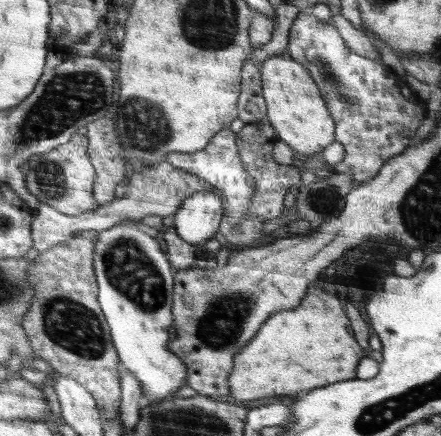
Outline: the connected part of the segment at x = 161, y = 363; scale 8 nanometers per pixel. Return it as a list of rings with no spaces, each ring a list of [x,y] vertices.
[[[124,221],[124,225],[116,225],[114,229],[106,229],[98,233],[98,242],[96,249],[94,249],[94,269],[98,269],[96,273],[97,277],[97,286],[100,288],[98,291],[98,301],[102,301],[102,310],[105,314],[105,320],[109,325],[109,332],[111,333],[111,338],[113,341],[114,347],[117,349],[117,354],[121,358],[120,368],[126,369],[130,373],[133,373],[137,380],[140,382],[140,385],[143,387],[143,399],[144,404],[153,404],[162,400],[174,399],[172,396],[177,389],[180,389],[185,385],[186,369],[185,362],[181,360],[180,357],[172,354],[170,352],[170,333],[168,333],[168,327],[172,325],[172,314],[173,314],[173,305],[172,305],[172,267],[168,263],[169,259],[166,259],[164,253],[160,253],[160,245],[150,237],[150,235],[144,235],[142,231],[138,231],[137,225],[138,221]]]

